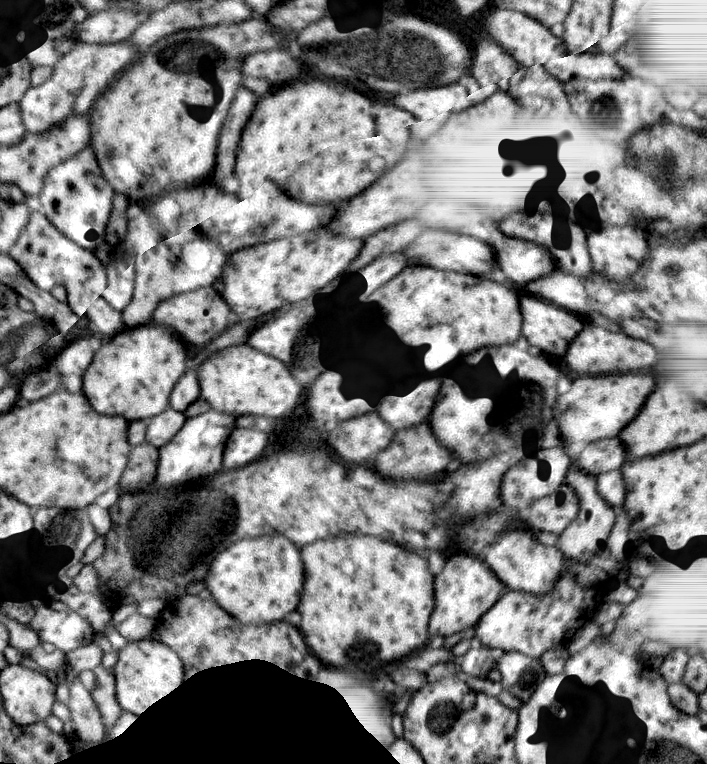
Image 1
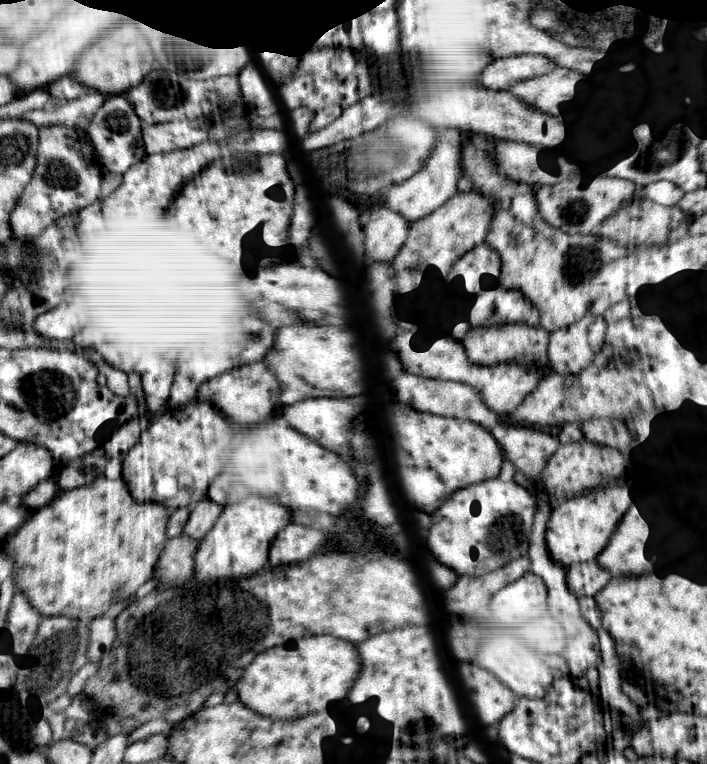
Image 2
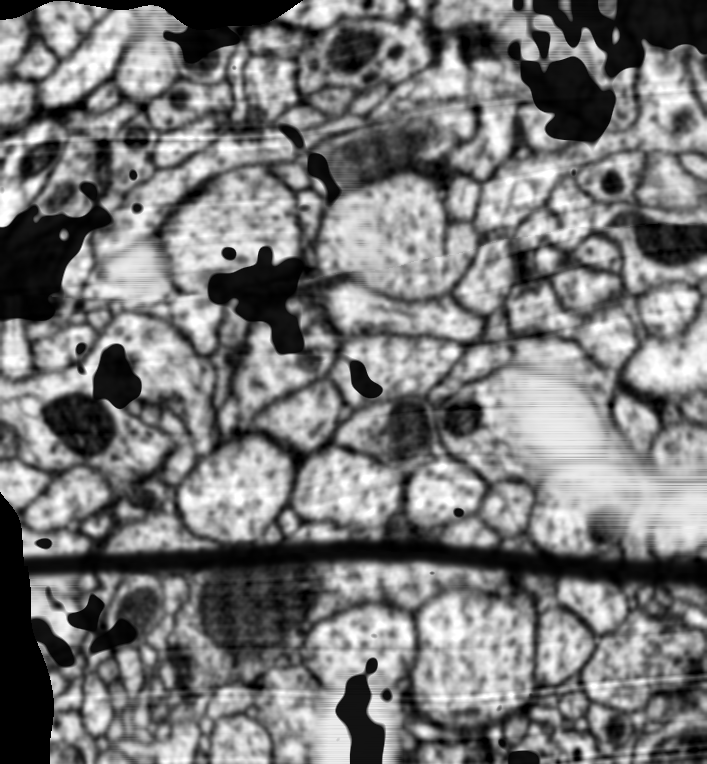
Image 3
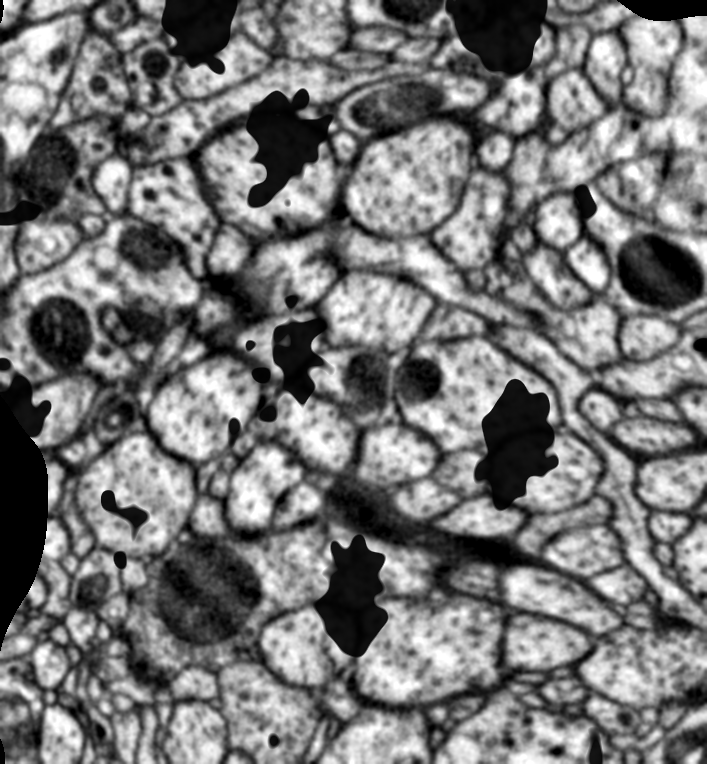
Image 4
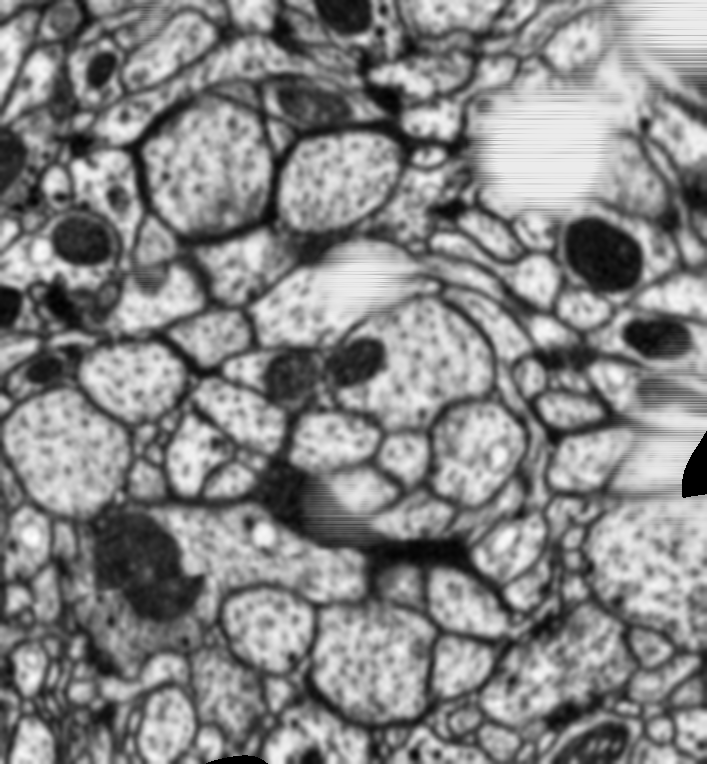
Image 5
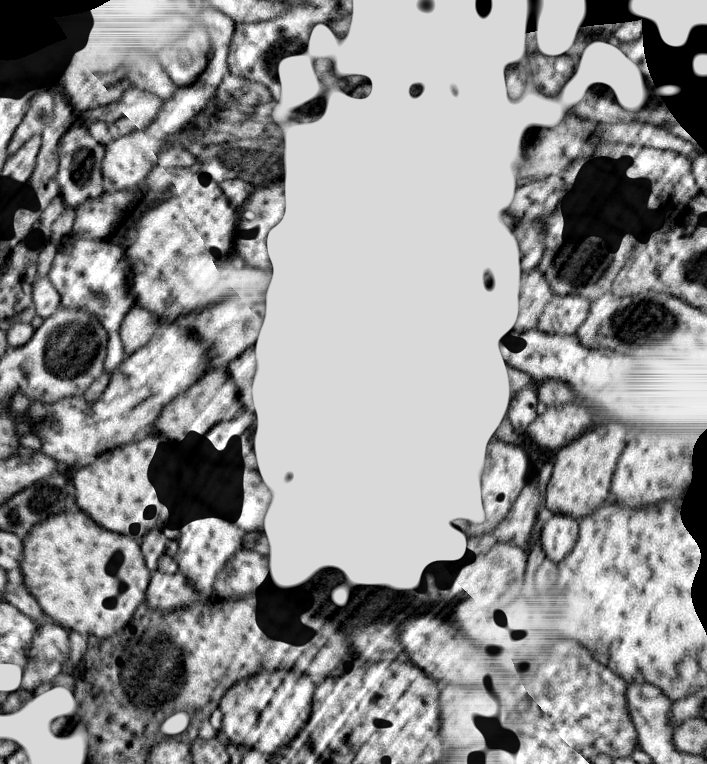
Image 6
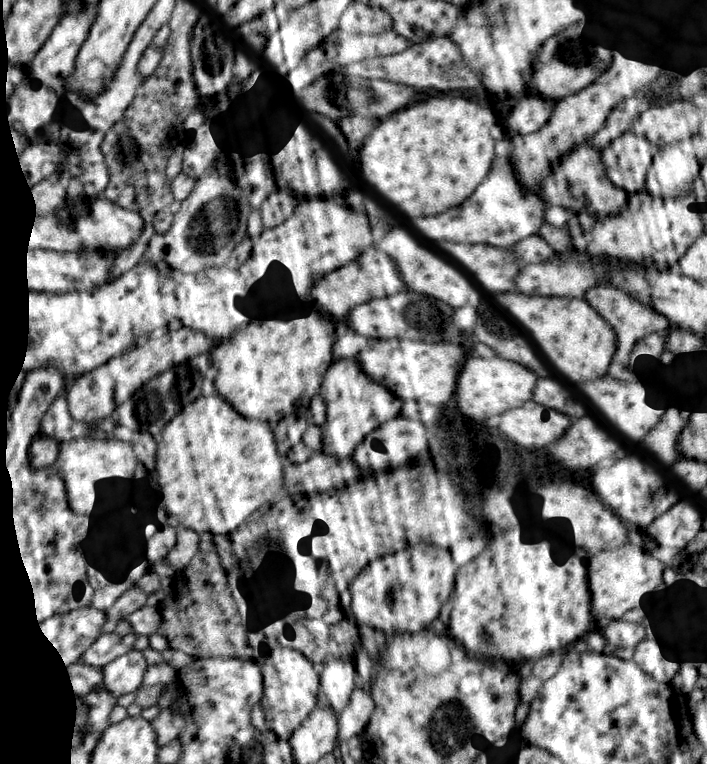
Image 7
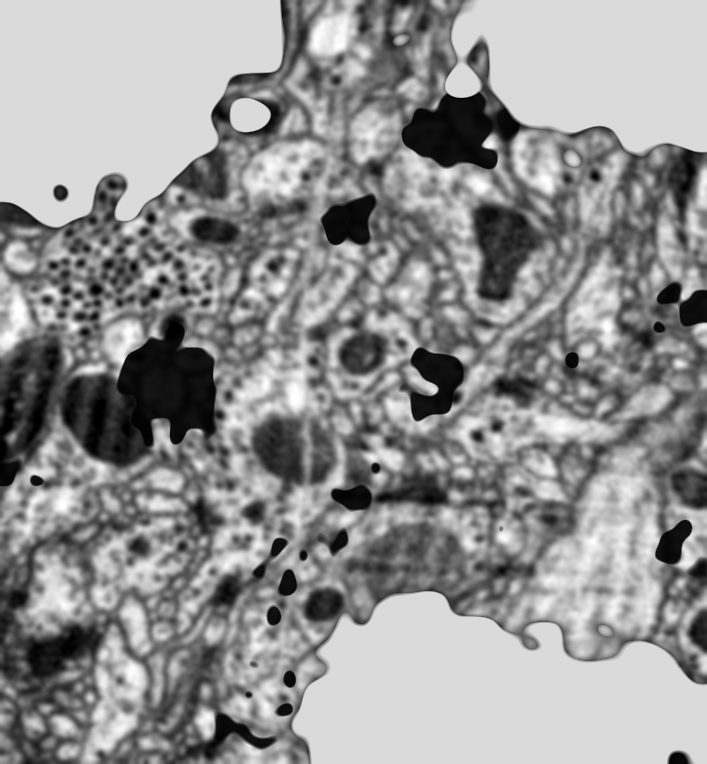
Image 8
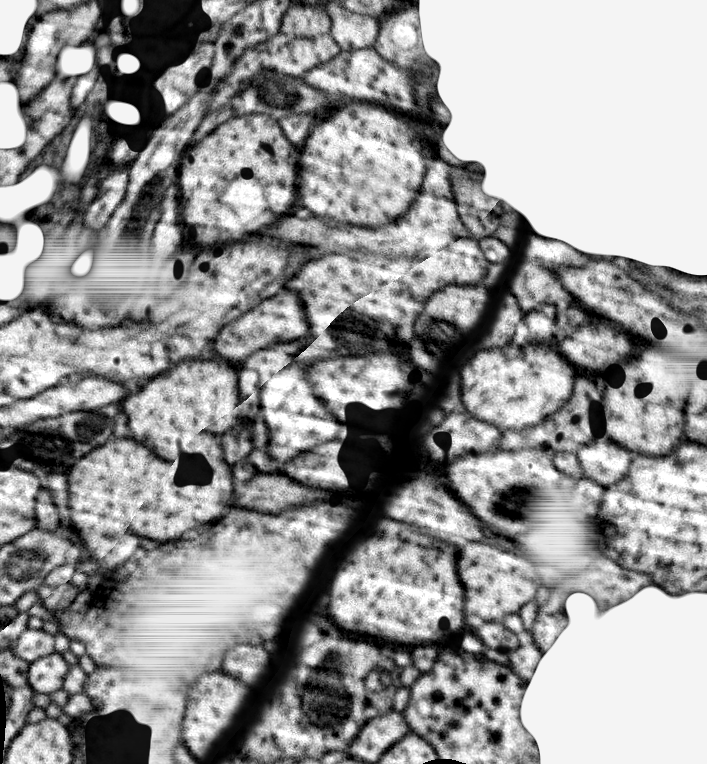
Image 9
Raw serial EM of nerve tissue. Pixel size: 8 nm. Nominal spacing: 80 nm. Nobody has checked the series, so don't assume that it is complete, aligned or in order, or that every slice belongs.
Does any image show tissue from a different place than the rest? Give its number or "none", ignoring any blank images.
8

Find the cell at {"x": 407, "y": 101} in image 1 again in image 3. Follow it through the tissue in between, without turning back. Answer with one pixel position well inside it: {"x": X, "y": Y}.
{"x": 498, "y": 131}

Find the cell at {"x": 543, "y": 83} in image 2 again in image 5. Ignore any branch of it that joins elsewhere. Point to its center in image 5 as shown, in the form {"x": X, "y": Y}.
{"x": 533, "y": 79}

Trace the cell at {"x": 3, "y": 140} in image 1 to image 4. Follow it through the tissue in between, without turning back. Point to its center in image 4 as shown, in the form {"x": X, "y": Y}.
{"x": 111, "y": 180}

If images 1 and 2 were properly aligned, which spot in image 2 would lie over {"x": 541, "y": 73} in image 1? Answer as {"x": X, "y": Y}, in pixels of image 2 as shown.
{"x": 509, "y": 178}

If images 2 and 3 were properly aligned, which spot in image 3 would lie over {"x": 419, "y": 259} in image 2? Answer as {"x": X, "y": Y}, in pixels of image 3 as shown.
{"x": 487, "y": 228}

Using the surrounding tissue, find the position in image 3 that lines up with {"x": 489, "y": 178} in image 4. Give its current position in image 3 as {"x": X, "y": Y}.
{"x": 468, "y": 219}

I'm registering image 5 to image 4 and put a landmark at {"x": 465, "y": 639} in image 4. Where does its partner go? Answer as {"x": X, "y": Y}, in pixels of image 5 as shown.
{"x": 401, "y": 665}

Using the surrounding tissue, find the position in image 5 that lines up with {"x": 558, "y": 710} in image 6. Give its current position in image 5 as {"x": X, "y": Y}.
{"x": 569, "y": 665}

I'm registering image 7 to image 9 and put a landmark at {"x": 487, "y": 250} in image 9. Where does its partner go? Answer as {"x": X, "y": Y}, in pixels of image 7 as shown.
{"x": 529, "y": 250}

